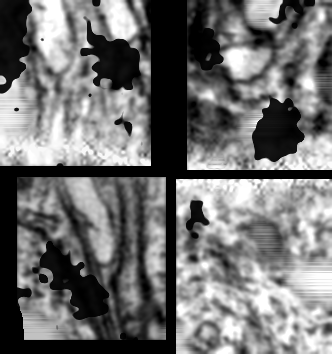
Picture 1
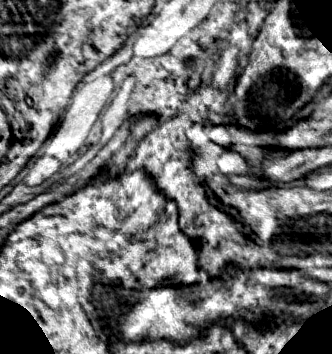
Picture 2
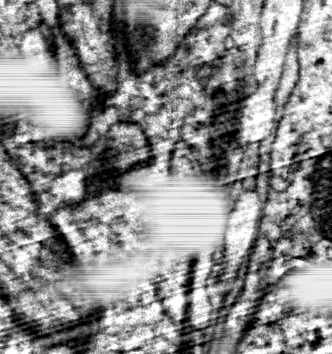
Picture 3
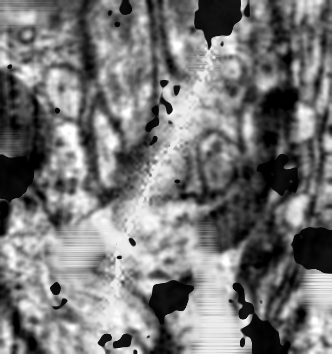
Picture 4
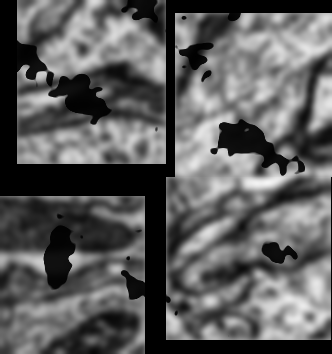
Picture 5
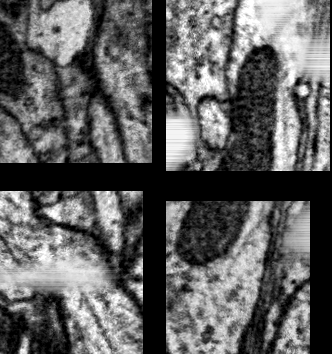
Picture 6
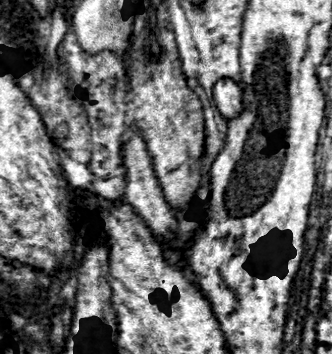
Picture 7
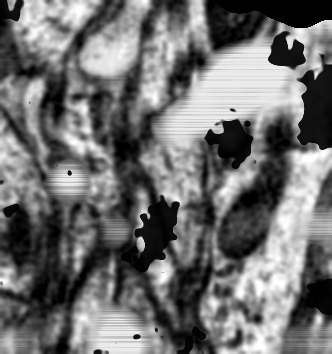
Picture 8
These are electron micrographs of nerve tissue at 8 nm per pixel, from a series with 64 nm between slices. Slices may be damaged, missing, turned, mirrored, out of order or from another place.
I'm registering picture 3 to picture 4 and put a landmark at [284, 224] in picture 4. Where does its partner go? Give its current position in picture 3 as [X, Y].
[238, 232]

